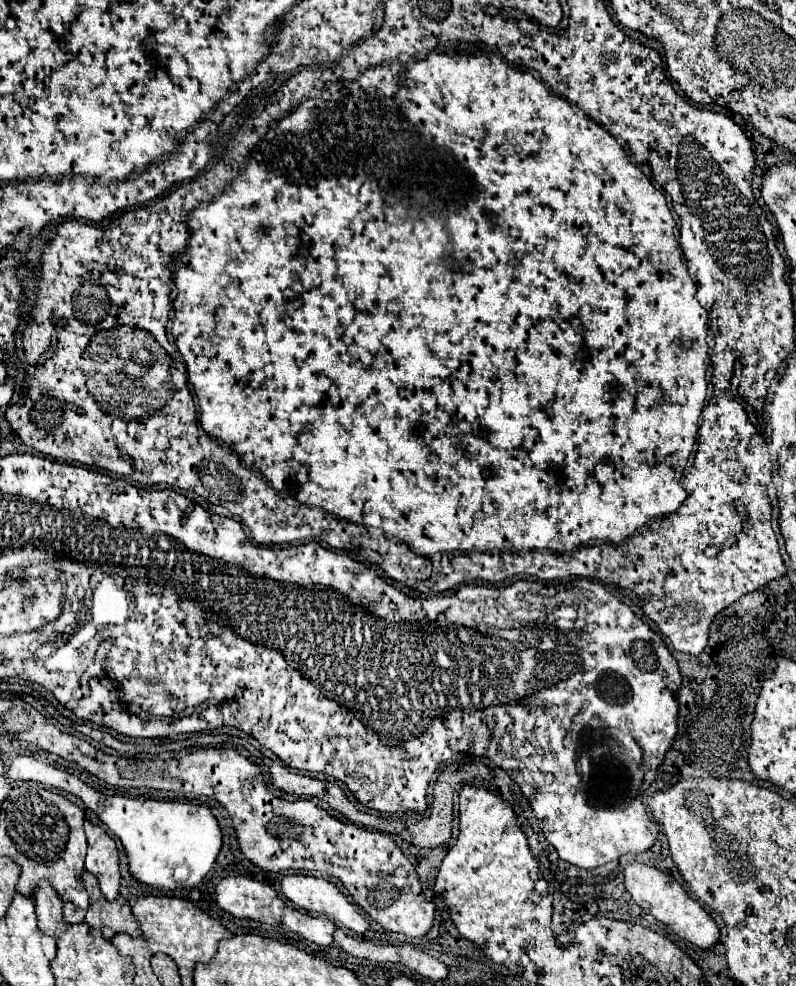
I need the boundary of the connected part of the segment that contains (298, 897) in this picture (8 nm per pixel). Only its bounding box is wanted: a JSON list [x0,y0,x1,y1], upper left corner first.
[281,874,369,934]

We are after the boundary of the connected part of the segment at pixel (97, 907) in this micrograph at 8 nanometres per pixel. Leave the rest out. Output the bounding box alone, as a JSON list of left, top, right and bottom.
[83,872,139,940]

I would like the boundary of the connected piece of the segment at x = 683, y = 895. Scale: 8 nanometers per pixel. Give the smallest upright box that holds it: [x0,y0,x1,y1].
[623,862,719,950]

